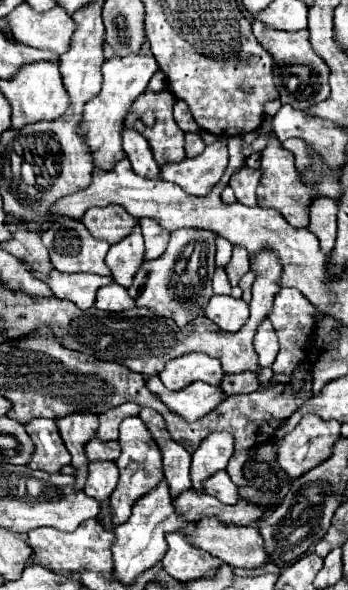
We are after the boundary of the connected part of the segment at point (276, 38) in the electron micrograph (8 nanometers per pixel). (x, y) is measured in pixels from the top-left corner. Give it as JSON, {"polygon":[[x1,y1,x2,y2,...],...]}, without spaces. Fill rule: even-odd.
{"polygon":[[254,20,252,24,254,36,256,40,262,44,262,48,266,48,266,52,270,52,270,56,274,58,276,64,306,64,310,66,312,74,318,76,318,84,320,84,320,94,314,96,314,104,322,102,330,96,330,86,328,86,328,66,324,64,324,60,312,50,310,40,308,40,308,30,300,30,300,32,278,32,278,30,270,30,266,28,262,22]]}

